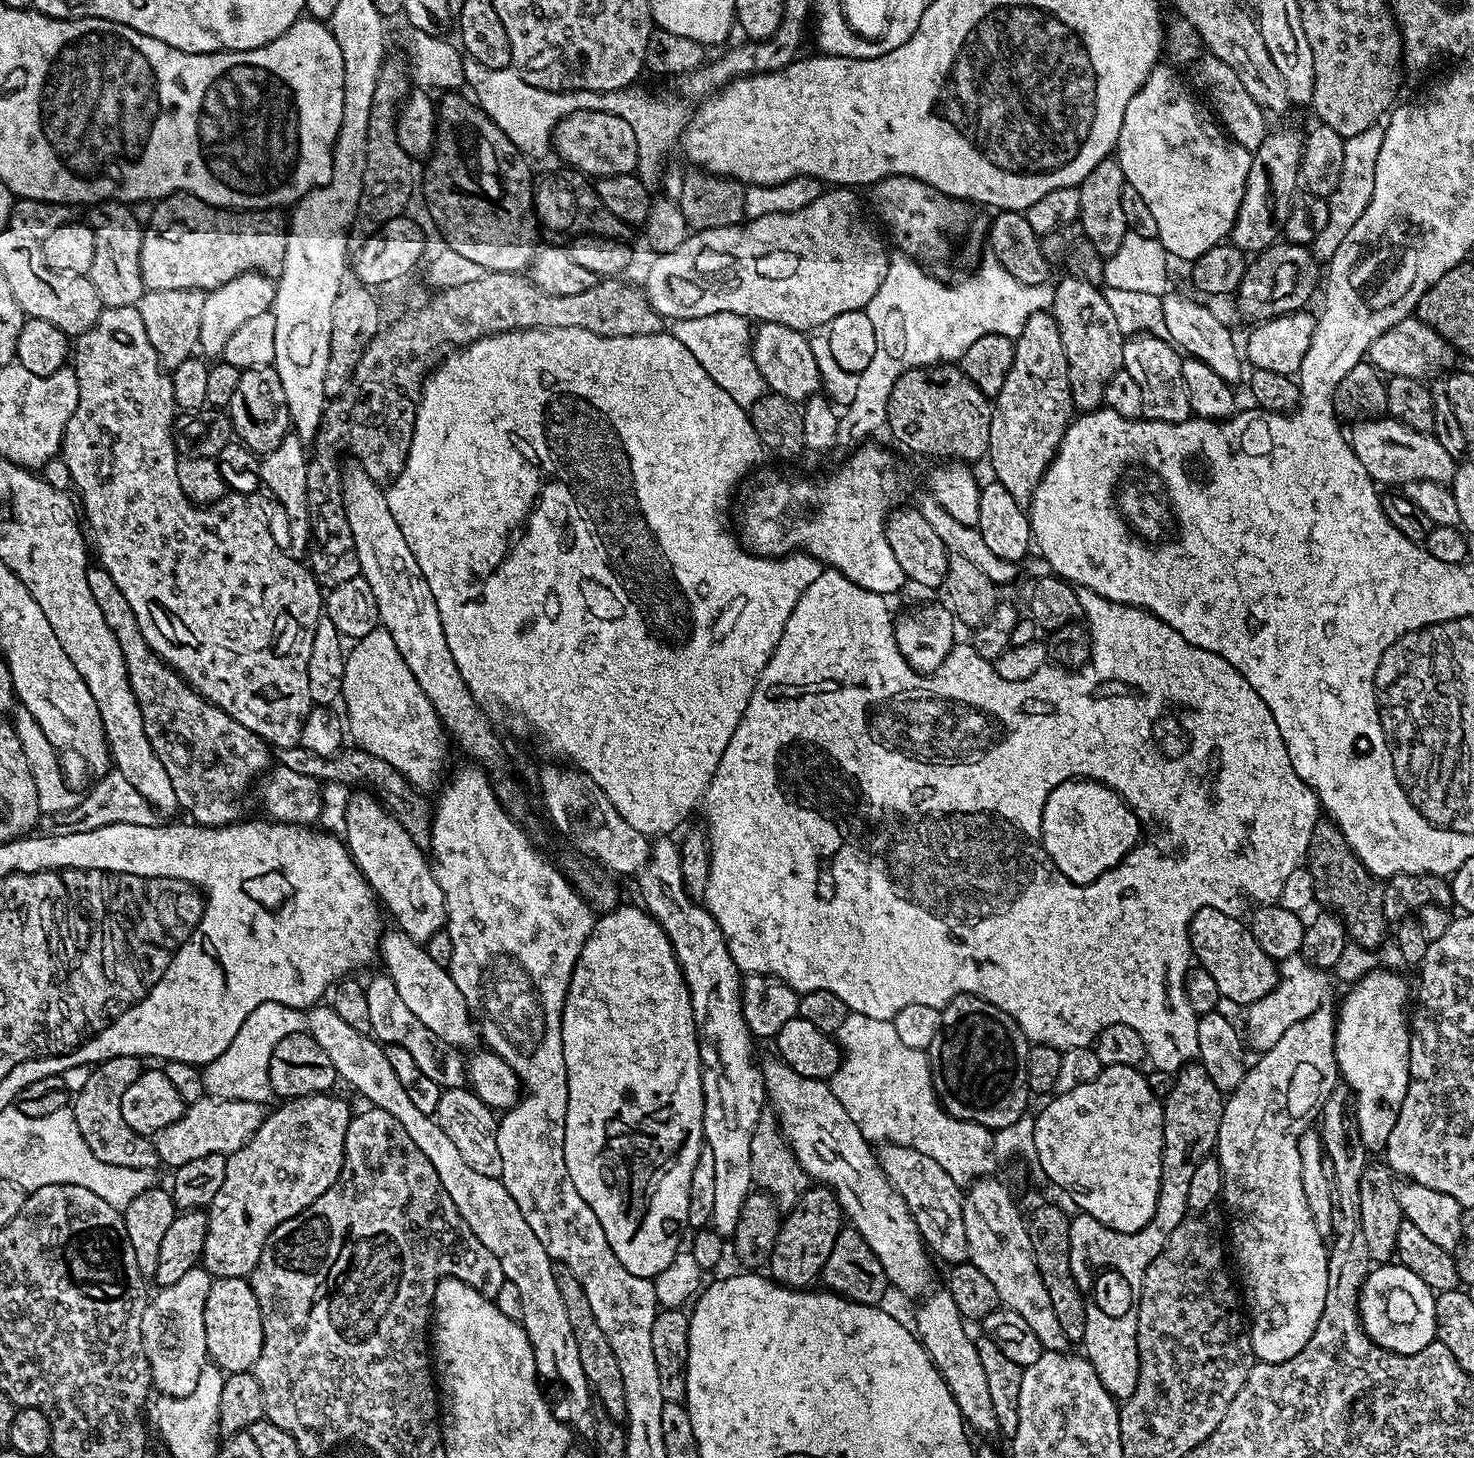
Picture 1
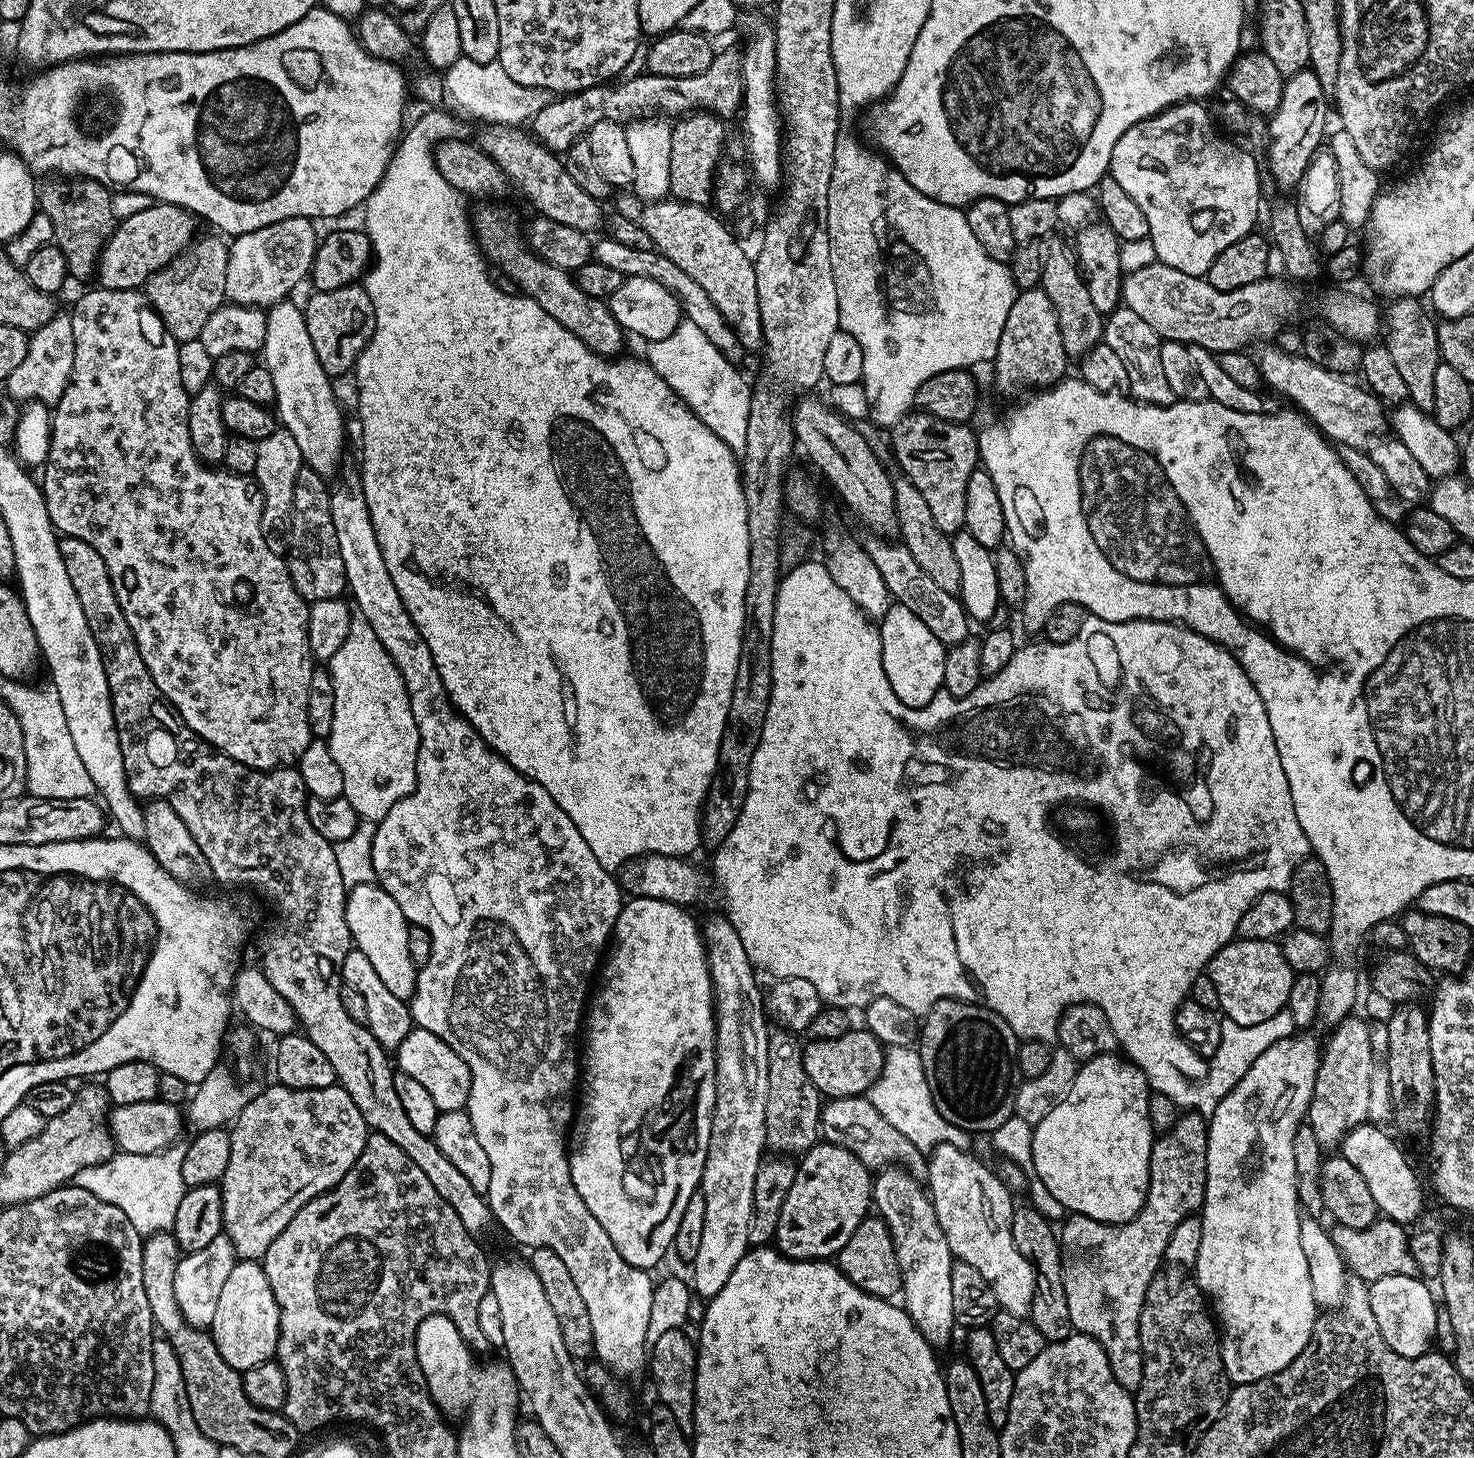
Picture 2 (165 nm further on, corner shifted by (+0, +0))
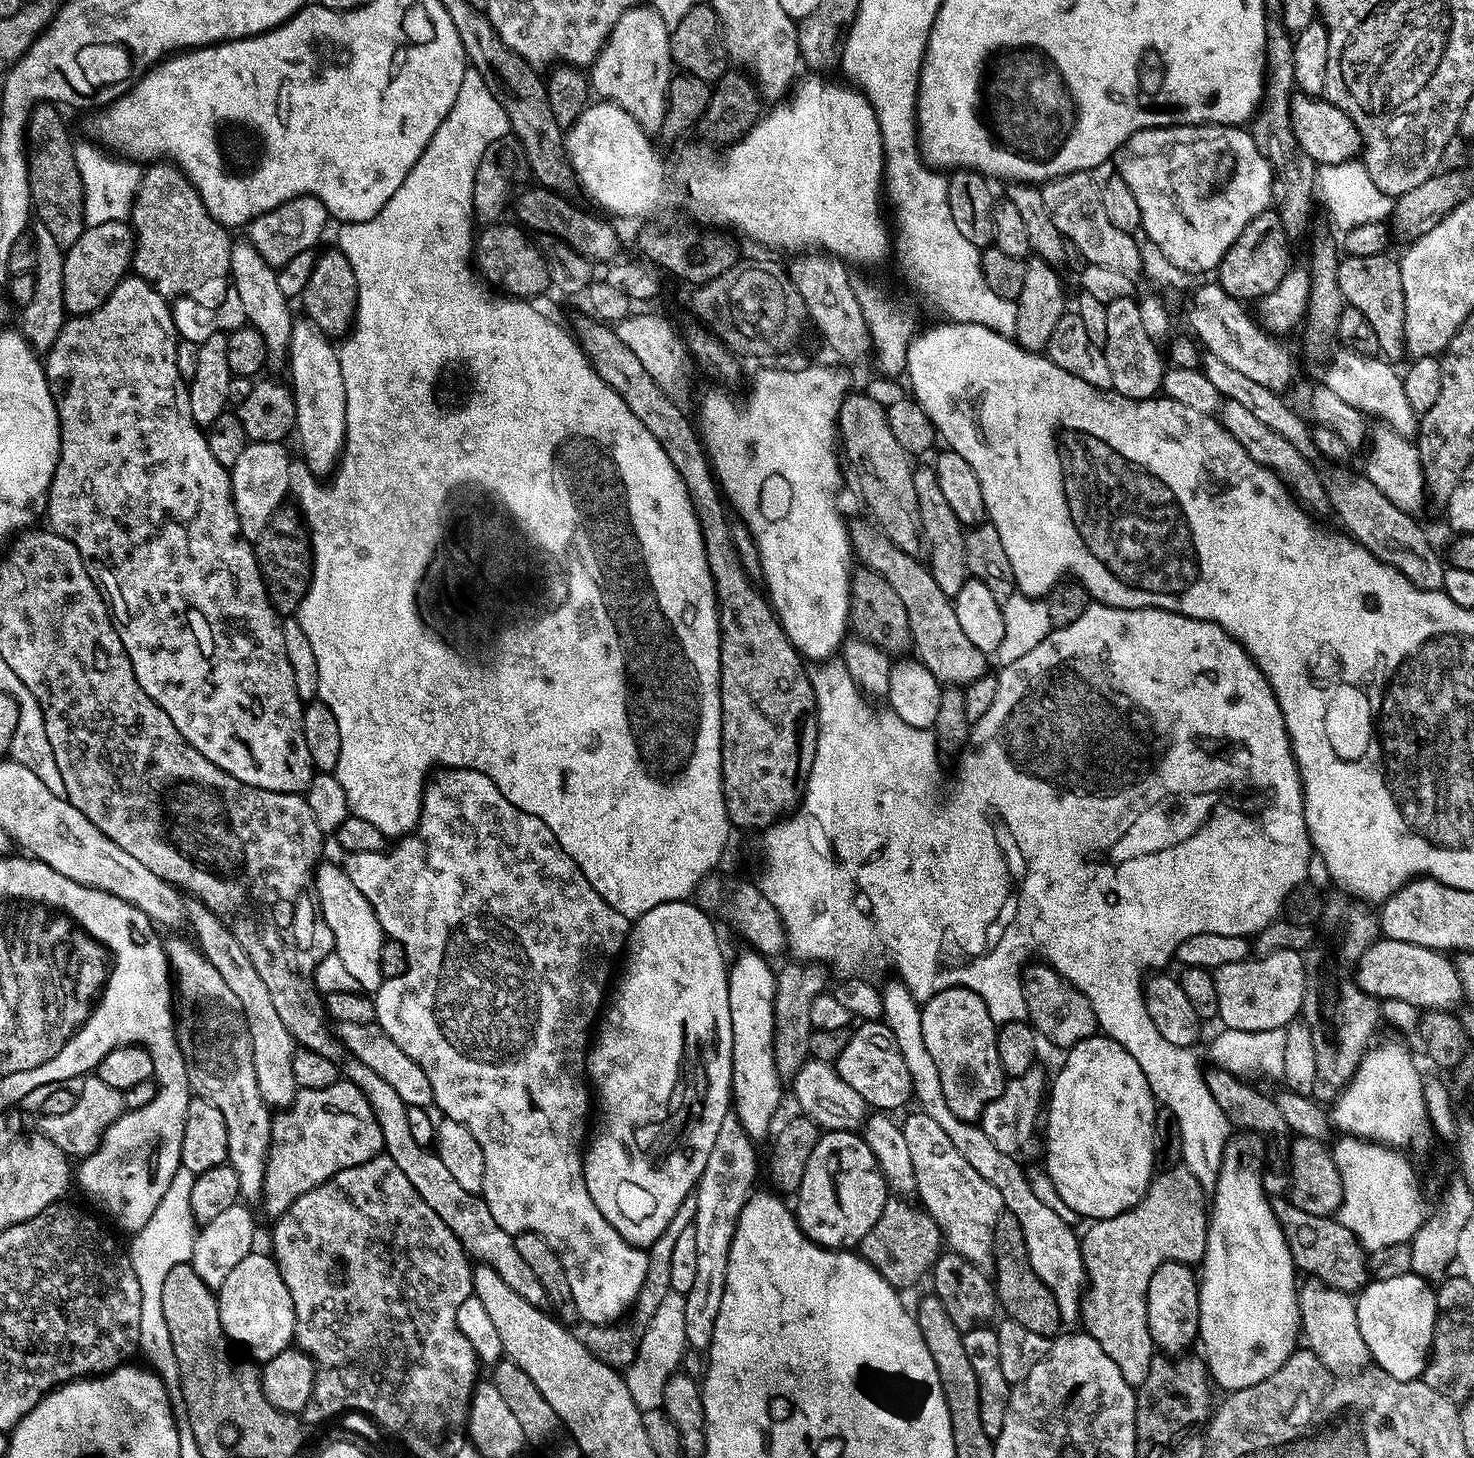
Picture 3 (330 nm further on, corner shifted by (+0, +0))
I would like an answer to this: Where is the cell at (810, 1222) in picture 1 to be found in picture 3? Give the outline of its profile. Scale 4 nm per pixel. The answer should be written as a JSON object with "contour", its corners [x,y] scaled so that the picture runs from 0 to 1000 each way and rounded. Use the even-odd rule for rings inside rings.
{"contour":[[[560,776],[550,791],[543,813],[539,818],[539,833],[547,849],[550,849],[552,853],[558,856],[578,857],[585,852],[585,849],[588,849],[588,846],[590,846],[590,841],[596,838],[596,833],[598,833],[598,827],[601,827],[603,822],[603,813],[585,778],[580,776]]]}

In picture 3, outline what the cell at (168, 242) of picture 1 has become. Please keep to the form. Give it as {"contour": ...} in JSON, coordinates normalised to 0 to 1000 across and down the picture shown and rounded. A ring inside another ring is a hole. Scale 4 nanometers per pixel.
{"contour":[[[78,151],[58,156],[57,159],[45,170],[42,182],[42,202],[43,202],[43,213],[47,217],[58,217],[80,197],[88,189],[90,182],[90,171],[91,160],[85,152]]]}

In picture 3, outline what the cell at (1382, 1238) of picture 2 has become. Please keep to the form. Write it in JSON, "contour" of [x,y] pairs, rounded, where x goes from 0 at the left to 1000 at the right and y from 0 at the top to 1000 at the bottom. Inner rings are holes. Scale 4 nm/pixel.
{"contour":[[[874,822],[864,822],[863,829],[871,844],[871,851],[875,855],[877,864],[883,873],[887,872],[885,874],[896,878],[902,883],[907,883],[915,888],[922,887],[923,884],[929,880],[929,874],[927,857],[920,851],[919,846],[916,846],[916,844],[913,844],[913,841],[909,840],[908,836],[904,834],[886,833],[886,830],[881,830],[881,827],[878,827],[876,822]]]}

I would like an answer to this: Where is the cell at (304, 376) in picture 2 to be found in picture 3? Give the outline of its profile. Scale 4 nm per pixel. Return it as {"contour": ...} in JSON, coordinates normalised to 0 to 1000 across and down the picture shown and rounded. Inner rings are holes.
{"contour":[[[170,166],[165,167],[158,167],[156,171],[156,182],[155,183],[156,191],[161,199],[161,204],[164,204],[166,220],[174,225],[175,229],[178,229],[178,232],[180,232],[182,248],[185,250],[187,249],[192,250],[195,243],[195,235],[199,222],[199,216],[198,217],[197,213],[195,212],[197,206],[189,197],[188,184],[184,184],[180,177],[175,174],[175,171]]]}

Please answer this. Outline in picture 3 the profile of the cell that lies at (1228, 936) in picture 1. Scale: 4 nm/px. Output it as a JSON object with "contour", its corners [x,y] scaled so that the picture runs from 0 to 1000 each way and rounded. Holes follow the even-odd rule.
{"contour":[[[868,651],[866,653],[834,660],[824,665],[826,676],[826,698],[830,705],[843,707],[872,706],[877,700],[883,696],[885,691],[885,656],[878,652]]]}

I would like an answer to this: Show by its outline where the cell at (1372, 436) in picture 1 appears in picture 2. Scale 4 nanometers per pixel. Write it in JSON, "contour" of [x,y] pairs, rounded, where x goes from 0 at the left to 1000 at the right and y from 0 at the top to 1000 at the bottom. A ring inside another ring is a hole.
{"contour":[[[867,237],[859,239],[855,246],[853,245],[853,250],[857,263],[861,263],[864,268],[874,272],[879,276],[877,278],[884,283],[902,302],[913,307],[927,308],[929,302],[939,296],[940,278],[931,272],[927,265],[922,263],[917,263],[915,258],[909,258],[907,255],[900,254],[890,249],[884,243],[870,241]]]}

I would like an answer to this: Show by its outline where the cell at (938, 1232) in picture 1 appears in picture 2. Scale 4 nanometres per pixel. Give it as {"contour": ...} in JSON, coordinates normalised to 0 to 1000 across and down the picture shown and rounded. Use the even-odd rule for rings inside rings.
{"contour":[[[588,751],[568,752],[562,754],[556,761],[556,776],[558,781],[563,785],[570,785],[579,790],[590,802],[596,802],[605,799],[613,800],[622,808],[630,806],[630,797],[628,791],[624,790],[611,778],[607,772],[604,772],[596,761],[590,756]]]}

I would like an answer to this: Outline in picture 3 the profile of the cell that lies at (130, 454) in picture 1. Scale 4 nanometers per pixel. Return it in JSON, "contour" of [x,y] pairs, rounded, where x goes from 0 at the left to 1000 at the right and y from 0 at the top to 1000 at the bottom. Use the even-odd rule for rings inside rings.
{"contour":[[[88,189],[79,198],[76,200],[75,204],[72,204],[72,207],[69,207],[69,210],[66,210],[66,213],[64,213],[58,217],[50,217],[44,219],[42,226],[39,229],[39,232],[37,235],[35,239],[33,239],[31,246],[29,248],[30,256],[33,260],[33,267],[38,276],[38,283],[41,287],[41,313],[38,318],[38,322],[35,326],[35,332],[33,335],[33,342],[31,344],[31,357],[34,359],[35,364],[38,365],[42,369],[45,369],[53,377],[53,380],[56,383],[56,385],[58,388],[58,391],[65,398],[66,401],[69,404],[72,414],[75,419],[77,426],[83,438],[83,443],[85,446],[85,449],[88,451],[88,454],[91,457],[91,462],[92,467],[96,471],[96,473],[99,473],[99,476],[106,484],[111,488],[115,492],[115,495],[118,495],[118,498],[123,503],[123,506],[129,512],[132,512],[132,514],[134,514],[142,523],[145,523],[145,525],[148,525],[151,528],[153,528],[153,531],[156,531],[159,534],[161,534],[161,536],[169,538],[173,540],[178,542],[186,542],[187,543],[199,543],[201,545],[208,544],[210,536],[213,532],[212,525],[212,521],[210,520],[210,514],[208,512],[208,503],[205,501],[205,492],[206,492],[207,481],[204,480],[202,473],[199,471],[199,460],[197,460],[197,451],[194,451],[194,438],[193,437],[193,429],[191,427],[191,420],[188,420],[184,413],[182,412],[182,405],[179,401],[179,397],[176,395],[176,389],[174,385],[174,379],[172,374],[166,370],[163,366],[161,361],[161,355],[159,350],[159,344],[157,344],[157,327],[155,322],[151,321],[145,314],[145,311],[142,311],[142,306],[141,305],[141,300],[137,296],[136,291],[132,289],[132,287],[129,284],[129,273],[128,272],[128,263],[121,257],[121,251],[119,250],[119,237],[121,231],[119,230],[119,224],[117,220],[117,213],[115,206],[111,203],[108,203],[103,197],[99,194],[98,192],[95,191],[94,189]]]}

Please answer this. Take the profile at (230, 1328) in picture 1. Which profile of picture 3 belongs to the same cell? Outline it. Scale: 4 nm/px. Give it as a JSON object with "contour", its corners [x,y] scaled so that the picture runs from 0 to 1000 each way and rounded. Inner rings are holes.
{"contour":[[[172,857],[169,861],[164,863],[164,866],[156,871],[153,879],[151,879],[147,892],[151,912],[158,922],[163,924],[164,922],[172,933],[186,931],[186,929],[191,929],[191,926],[199,921],[201,916],[199,890],[197,890],[197,885],[194,885],[194,879],[184,861],[178,861],[176,857]]]}

